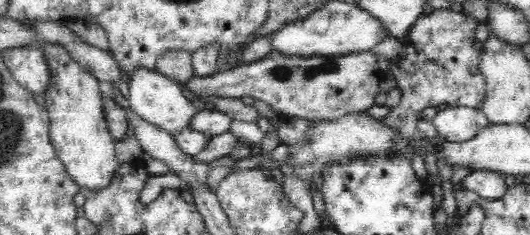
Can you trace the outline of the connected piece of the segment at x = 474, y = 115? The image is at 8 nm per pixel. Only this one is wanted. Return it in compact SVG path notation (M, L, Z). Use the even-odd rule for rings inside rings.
M462 106L437 111L432 122L441 139L456 143L470 141L481 129L489 125L481 108Z

